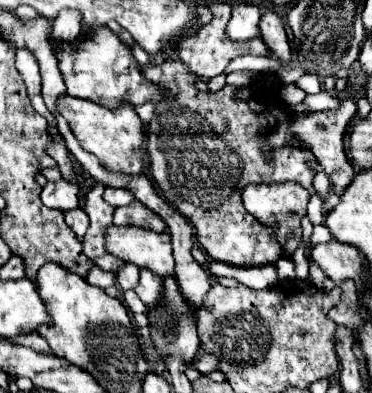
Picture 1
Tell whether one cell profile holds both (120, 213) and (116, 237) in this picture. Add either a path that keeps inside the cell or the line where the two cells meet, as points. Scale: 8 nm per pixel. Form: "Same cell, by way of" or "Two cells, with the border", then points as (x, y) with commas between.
Two cells, with the border (113, 223), (122, 226), (134, 225), (134, 227), (141, 227), (158, 233), (167, 230)

